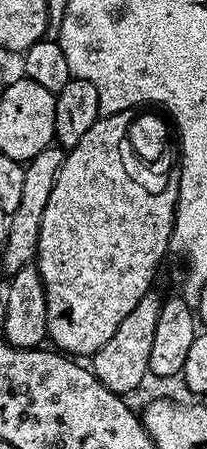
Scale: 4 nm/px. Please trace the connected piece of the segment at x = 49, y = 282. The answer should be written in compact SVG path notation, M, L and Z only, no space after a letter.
M121 111L113 115L105 115L100 118L86 132L86 137L78 141L65 154L64 164L58 173L58 181L54 181L54 190L50 192L50 201L46 201L46 213L42 213L42 229L38 233L38 249L34 265L42 273L42 281L46 289L46 313L48 314L48 339L53 348L67 353L72 357L91 357L96 354L110 337L114 337L114 329L122 325L122 320L142 297L153 290L152 278L164 259L164 254L169 254L172 242L172 222L176 220L176 207L164 207L164 199L140 199L140 191L132 191L132 183L124 183L124 167L116 167L116 135L125 135L127 116Z

